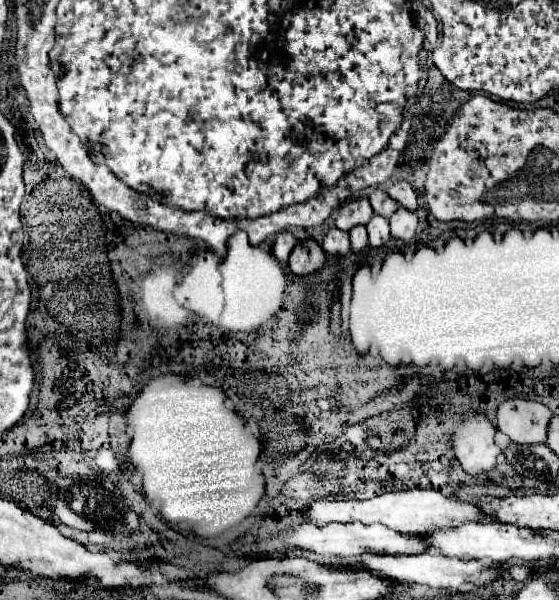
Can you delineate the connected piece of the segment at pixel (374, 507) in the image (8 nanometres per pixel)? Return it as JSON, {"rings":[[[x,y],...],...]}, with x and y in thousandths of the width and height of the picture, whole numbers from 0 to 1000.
{"rings":[[[771,815],[699,818],[699,822],[685,822],[657,835],[567,835],[546,852],[546,862],[571,875],[581,875],[592,868],[649,872],[649,875],[682,872],[710,888],[735,888],[735,892],[760,892],[789,878],[825,878],[839,868],[857,868],[857,872],[875,868],[853,842],[796,828],[789,818],[771,818]]]}

